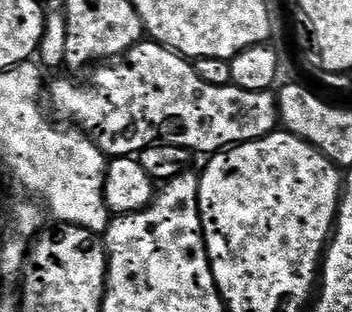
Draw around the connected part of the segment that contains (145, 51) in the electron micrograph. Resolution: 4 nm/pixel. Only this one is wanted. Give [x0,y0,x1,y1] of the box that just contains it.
[46,42,278,159]

